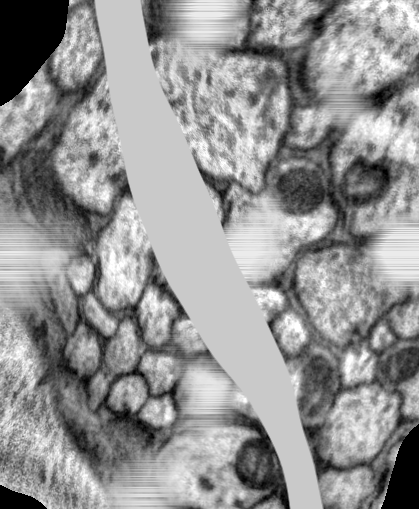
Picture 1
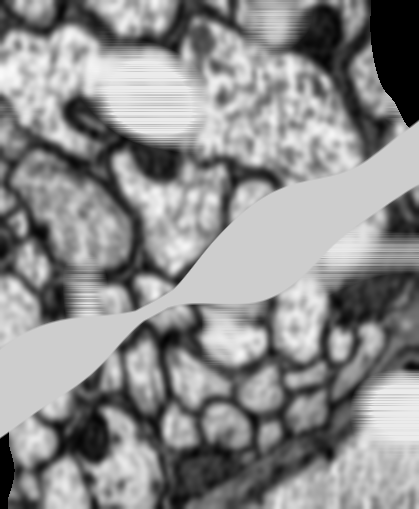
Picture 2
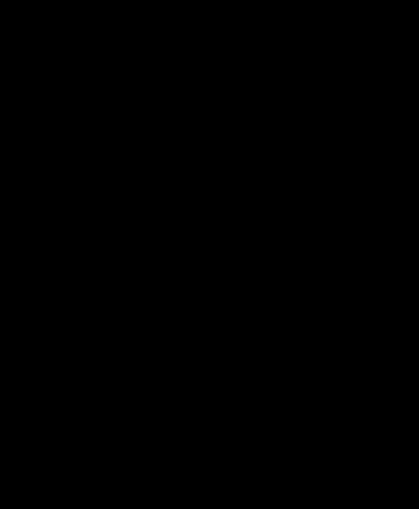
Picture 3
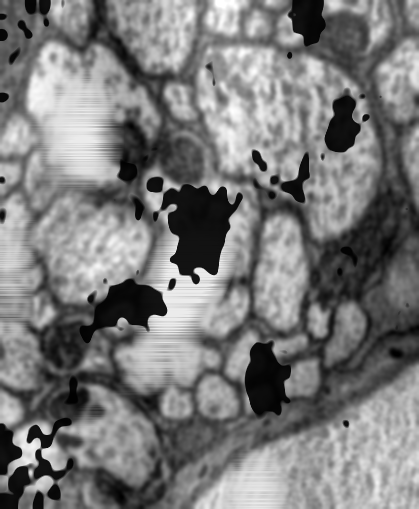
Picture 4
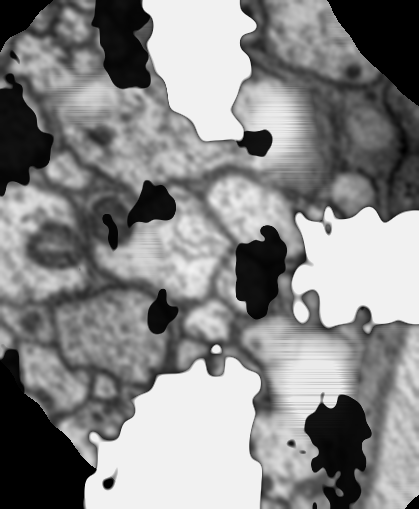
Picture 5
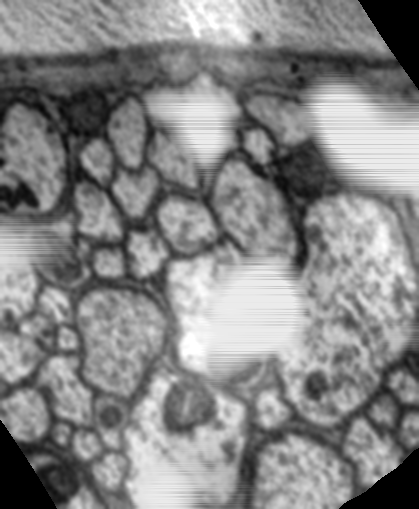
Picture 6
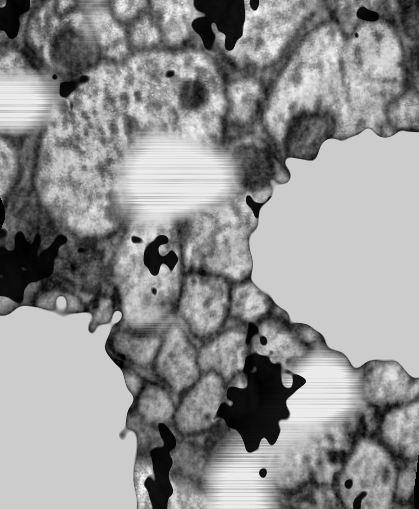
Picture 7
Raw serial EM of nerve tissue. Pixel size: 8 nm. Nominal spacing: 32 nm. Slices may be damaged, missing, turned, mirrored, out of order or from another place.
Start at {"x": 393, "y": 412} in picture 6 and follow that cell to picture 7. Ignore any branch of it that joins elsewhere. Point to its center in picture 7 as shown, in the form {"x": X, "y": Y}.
{"x": 144, "y": 33}

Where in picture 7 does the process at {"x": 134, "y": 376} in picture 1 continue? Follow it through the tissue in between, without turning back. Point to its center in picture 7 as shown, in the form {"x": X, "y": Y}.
{"x": 201, "y": 409}

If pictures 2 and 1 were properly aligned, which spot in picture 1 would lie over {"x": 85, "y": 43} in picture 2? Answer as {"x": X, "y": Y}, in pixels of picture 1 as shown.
{"x": 401, "y": 102}

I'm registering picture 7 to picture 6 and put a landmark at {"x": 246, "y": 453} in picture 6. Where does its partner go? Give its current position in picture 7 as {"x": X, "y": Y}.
{"x": 284, "y": 65}

